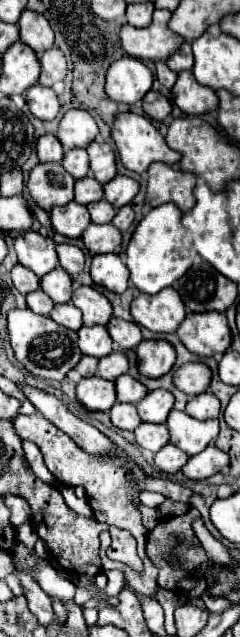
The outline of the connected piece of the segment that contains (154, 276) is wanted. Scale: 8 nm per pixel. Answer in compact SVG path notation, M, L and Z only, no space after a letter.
M162 204L160 208L152 208L142 222L138 224L128 248L126 248L126 266L130 270L130 280L132 284L146 294L156 294L166 286L172 286L178 278L182 278L186 274L186 270L192 266L196 256L196 250L192 246L192 240L188 236L188 230L182 226L182 212L178 210L178 206L174 204Z

